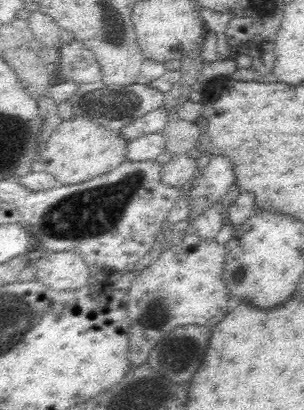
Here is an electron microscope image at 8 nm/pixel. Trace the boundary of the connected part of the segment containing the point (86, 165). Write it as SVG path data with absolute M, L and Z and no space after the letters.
M78 116L63 120L52 132L45 147L41 150L38 169L52 174L60 186L78 184L86 179L111 172L127 159L129 141L118 131L94 124L90 118Z

